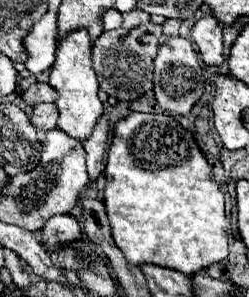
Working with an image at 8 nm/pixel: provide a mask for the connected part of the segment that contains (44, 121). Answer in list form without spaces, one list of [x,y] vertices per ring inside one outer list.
[[[39,103],[33,107],[31,123],[39,131],[49,131],[49,129],[57,127],[57,119],[59,119],[59,111],[57,111],[55,103]]]

